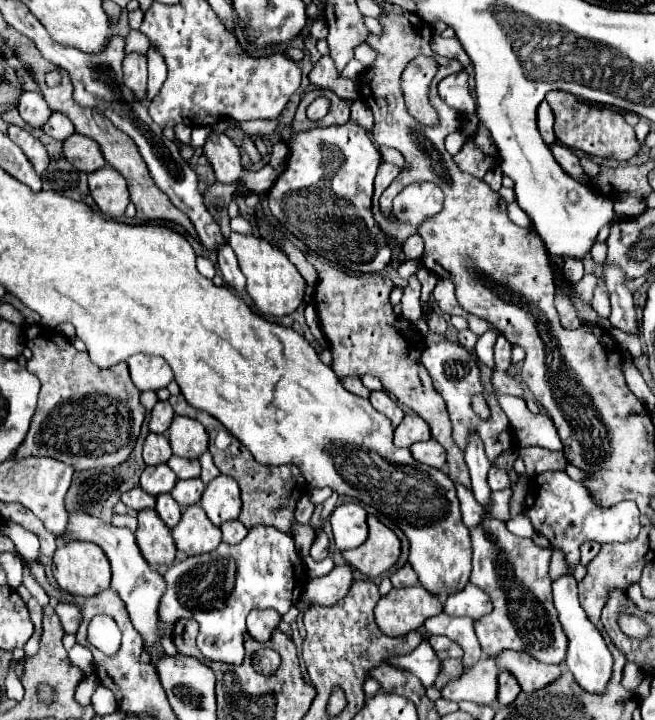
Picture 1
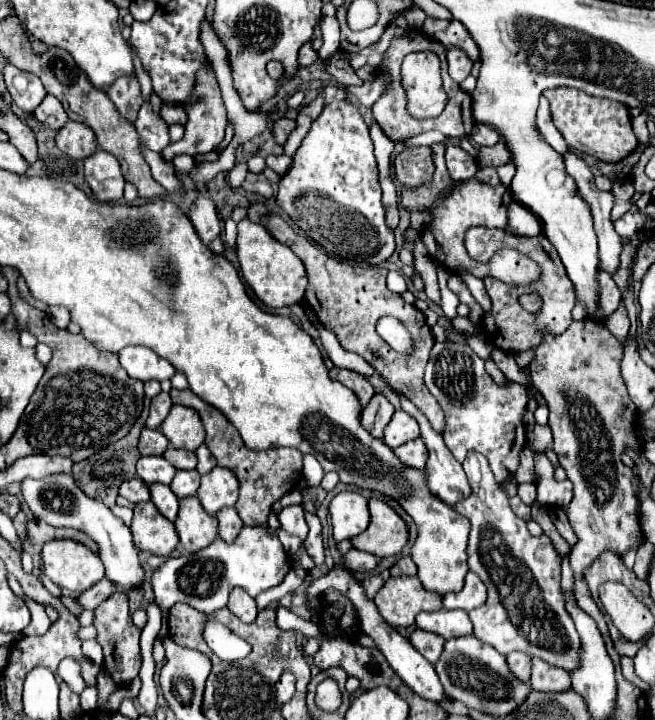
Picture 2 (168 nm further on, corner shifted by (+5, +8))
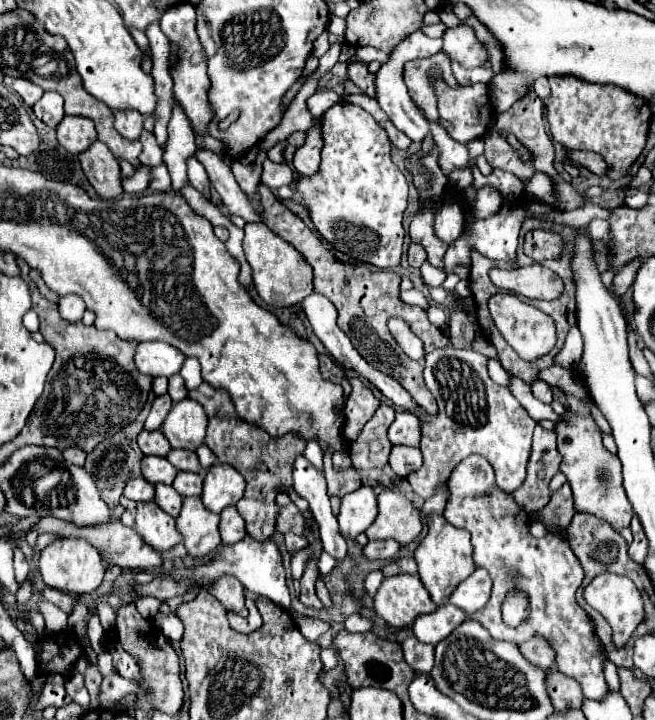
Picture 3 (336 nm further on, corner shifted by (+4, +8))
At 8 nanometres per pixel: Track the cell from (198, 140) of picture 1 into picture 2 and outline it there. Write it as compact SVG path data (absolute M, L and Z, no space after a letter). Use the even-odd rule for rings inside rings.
M144 104L140 108L138 120L136 120L134 126L140 134L140 142L152 152L162 152L170 144L168 126L166 126L164 120L160 120L158 114L154 114L150 104Z

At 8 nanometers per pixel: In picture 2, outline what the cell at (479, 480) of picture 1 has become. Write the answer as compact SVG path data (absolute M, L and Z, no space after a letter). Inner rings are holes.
M468 452L464 472L470 484L470 496L454 504L454 510L470 520L468 566L488 588L484 606L470 612L474 636L492 644L500 654L526 650L544 662L572 672L580 666L580 636L570 620L560 592L560 556L548 536L534 538L526 522L510 508L510 498L496 482L488 460L478 452Z

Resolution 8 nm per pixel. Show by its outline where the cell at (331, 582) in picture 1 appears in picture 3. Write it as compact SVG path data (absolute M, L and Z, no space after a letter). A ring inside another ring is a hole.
M371 540L363 548L363 556L373 562L373 560L391 560L399 550L399 544L395 540Z

